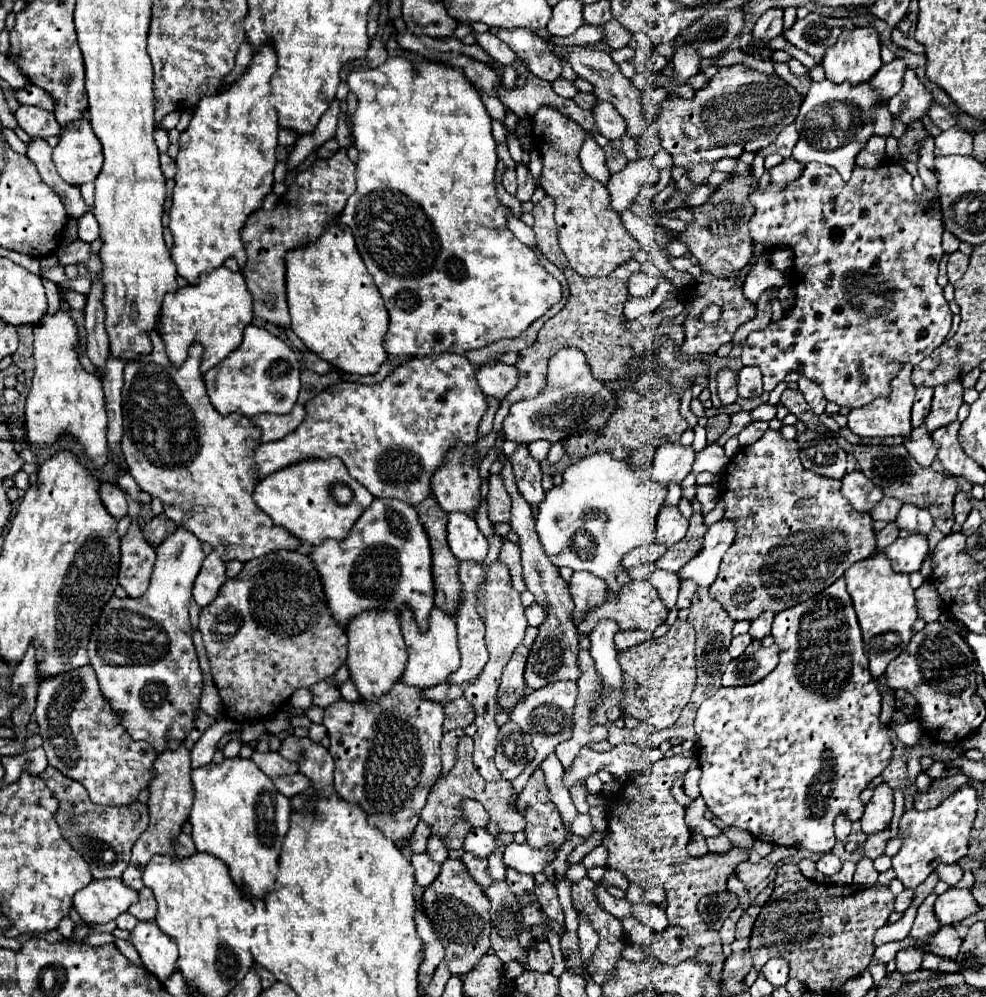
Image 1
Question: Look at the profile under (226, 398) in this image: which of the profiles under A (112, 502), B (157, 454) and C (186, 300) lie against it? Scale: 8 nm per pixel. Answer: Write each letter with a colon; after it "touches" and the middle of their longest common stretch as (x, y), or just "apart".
A: apart
B: touches (215, 407)
C: touches (230, 353)

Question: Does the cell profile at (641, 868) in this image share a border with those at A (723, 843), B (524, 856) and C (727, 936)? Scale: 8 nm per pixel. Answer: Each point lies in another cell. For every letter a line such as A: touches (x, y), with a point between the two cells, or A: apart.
A: touches (719, 853)
B: apart
C: touches (720, 937)

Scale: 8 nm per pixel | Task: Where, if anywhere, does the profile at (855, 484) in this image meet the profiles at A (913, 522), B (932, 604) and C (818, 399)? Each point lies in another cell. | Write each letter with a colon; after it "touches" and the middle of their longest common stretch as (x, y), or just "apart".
A: apart
B: apart
C: apart

